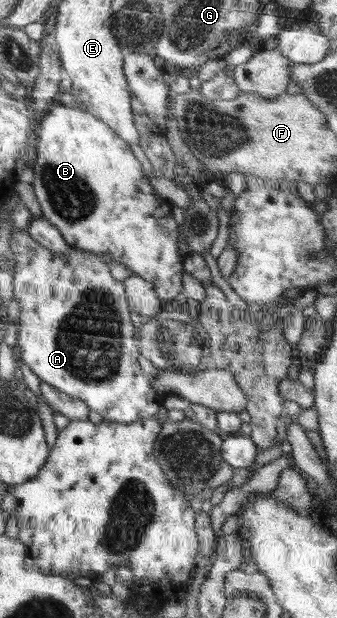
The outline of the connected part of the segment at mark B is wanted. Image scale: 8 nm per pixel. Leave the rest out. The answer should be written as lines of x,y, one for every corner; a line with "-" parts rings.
62,103
53,105
42,118
40,124
40,131
38,132
37,142
35,143
35,160
33,161
32,171
33,182
31,185
39,201
42,217
46,218
52,225
55,225
61,231
62,237
66,240
68,245
72,248
88,250
89,252
94,252
99,255
110,253
117,263
128,267
134,274
149,281
149,283
153,285
156,295
160,300
162,299
162,301
171,301
178,293
182,293
184,290
184,280
181,275
184,259
178,255
178,224
171,216
172,204
168,202
168,199
162,198
160,194
156,193
156,190
150,187
150,183
146,181
147,177
144,177
144,173
142,173
142,165
140,165
138,159
132,155
132,151
130,151
130,147
128,147
128,142
118,137
117,133
114,132
108,124
103,123
100,119
96,119
96,116
91,115
90,112
84,111
83,109
74,106
64,106

